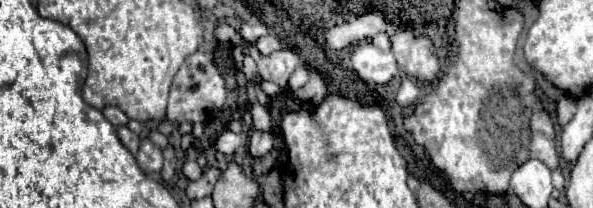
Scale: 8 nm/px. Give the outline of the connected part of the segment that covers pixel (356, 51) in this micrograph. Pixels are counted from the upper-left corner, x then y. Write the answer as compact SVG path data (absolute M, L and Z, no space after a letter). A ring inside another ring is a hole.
M371 42L367 48L351 48L351 68L365 84L373 86L387 86L399 74L395 58L389 52L371 52Z

